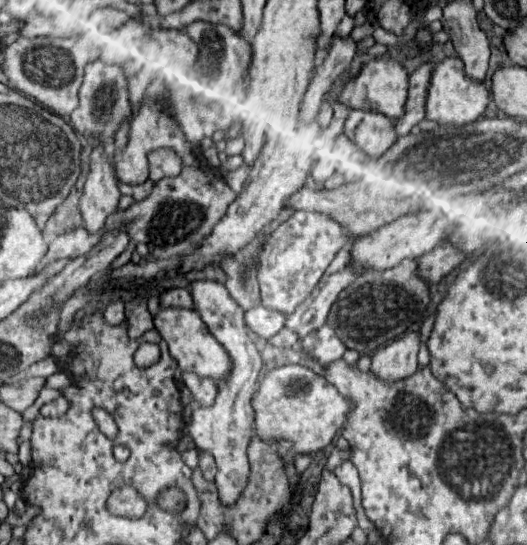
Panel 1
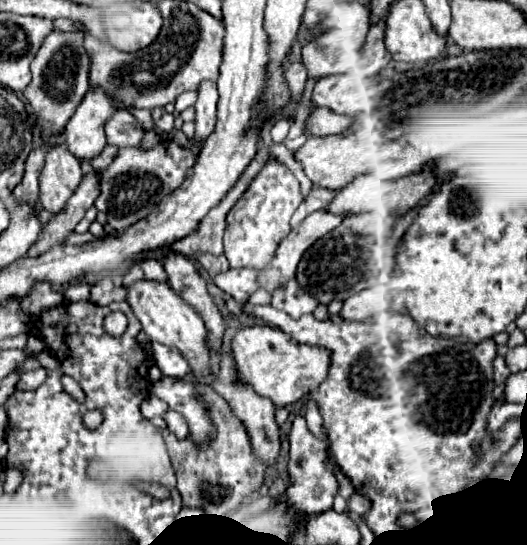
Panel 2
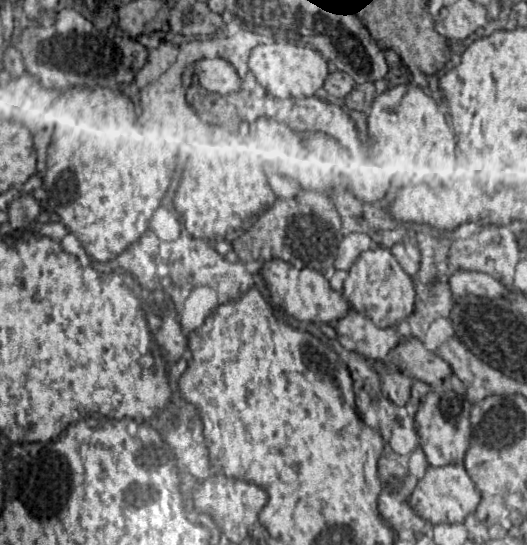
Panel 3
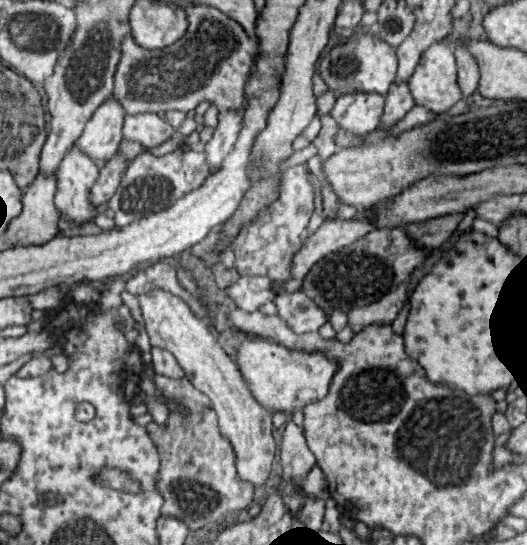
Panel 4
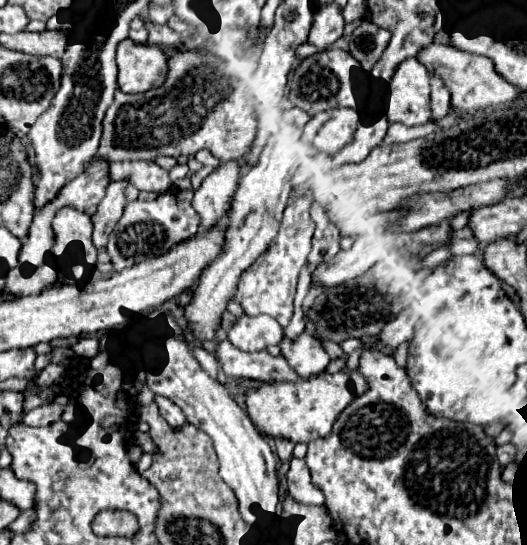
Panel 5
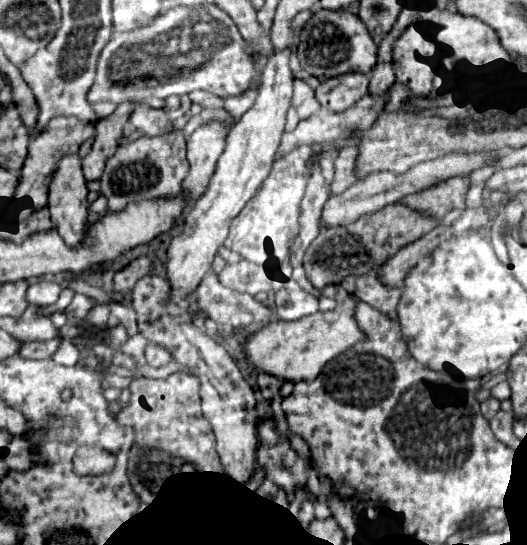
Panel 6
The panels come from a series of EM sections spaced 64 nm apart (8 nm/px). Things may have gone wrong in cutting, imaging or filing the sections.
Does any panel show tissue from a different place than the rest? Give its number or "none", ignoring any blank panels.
3

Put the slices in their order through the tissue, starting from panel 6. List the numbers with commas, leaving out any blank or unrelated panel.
6, 5, 4, 2, 1

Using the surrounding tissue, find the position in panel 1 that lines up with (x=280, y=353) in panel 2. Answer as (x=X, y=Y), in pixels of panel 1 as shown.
(x=311, y=393)

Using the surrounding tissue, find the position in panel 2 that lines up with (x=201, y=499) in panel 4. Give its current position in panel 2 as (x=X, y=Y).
(x=215, y=493)

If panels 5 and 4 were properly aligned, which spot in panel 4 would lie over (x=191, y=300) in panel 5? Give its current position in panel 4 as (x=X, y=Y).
(x=194, y=257)

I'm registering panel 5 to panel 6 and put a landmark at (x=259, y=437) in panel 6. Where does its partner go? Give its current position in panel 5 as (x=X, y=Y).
(x=276, y=494)

